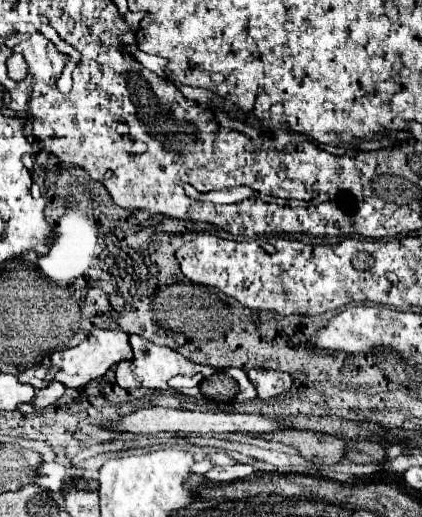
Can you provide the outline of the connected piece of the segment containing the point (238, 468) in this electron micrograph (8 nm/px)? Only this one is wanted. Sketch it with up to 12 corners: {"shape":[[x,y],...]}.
{"shape":[[248,464],[214,466],[204,476],[212,482],[246,478]]}

